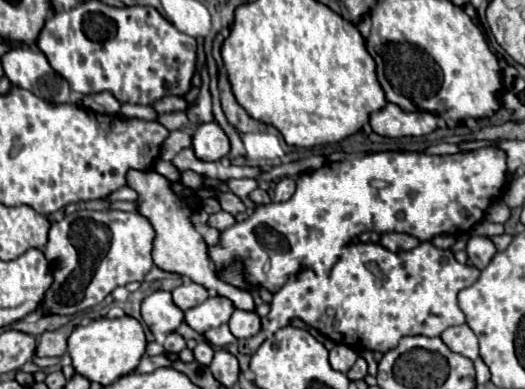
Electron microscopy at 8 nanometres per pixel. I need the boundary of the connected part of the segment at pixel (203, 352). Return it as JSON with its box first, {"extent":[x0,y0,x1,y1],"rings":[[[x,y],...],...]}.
{"extent":[194,341,214,367],"rings":[[[200,341],[200,343],[196,345],[196,349],[194,349],[194,357],[196,357],[196,361],[202,363],[202,365],[206,365],[206,367],[210,365],[212,355],[214,355],[214,349],[212,349],[206,341]]]}

